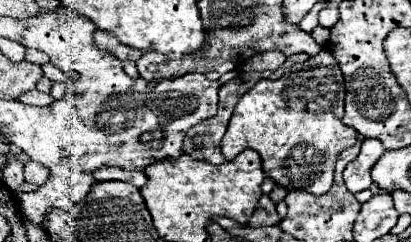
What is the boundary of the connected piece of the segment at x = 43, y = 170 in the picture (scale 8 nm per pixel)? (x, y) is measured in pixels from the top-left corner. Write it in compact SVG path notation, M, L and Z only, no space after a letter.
M28 161L26 167L24 167L24 179L28 183L36 183L36 185L42 185L50 175L50 169L42 163L36 163L36 161Z

